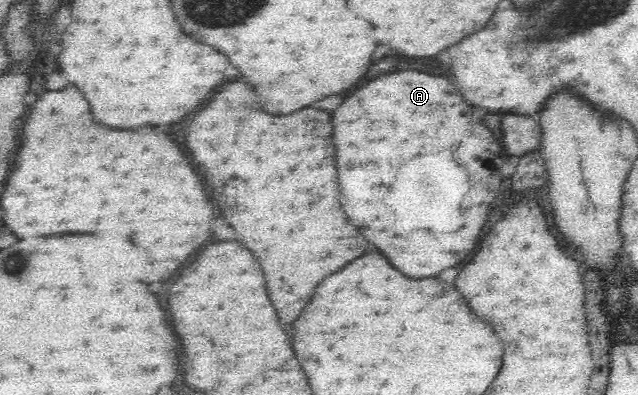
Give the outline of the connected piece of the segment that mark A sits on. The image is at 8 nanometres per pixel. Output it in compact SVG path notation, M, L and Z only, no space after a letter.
M417 71L391 73L365 83L343 99L331 115L331 125L343 211L401 273L407 277L431 277L441 269L455 267L473 251L487 221L489 205L501 185L504 158L501 159L502 144L495 141L487 129L481 129L481 123L473 115L473 107L463 101L459 89L445 77Z

